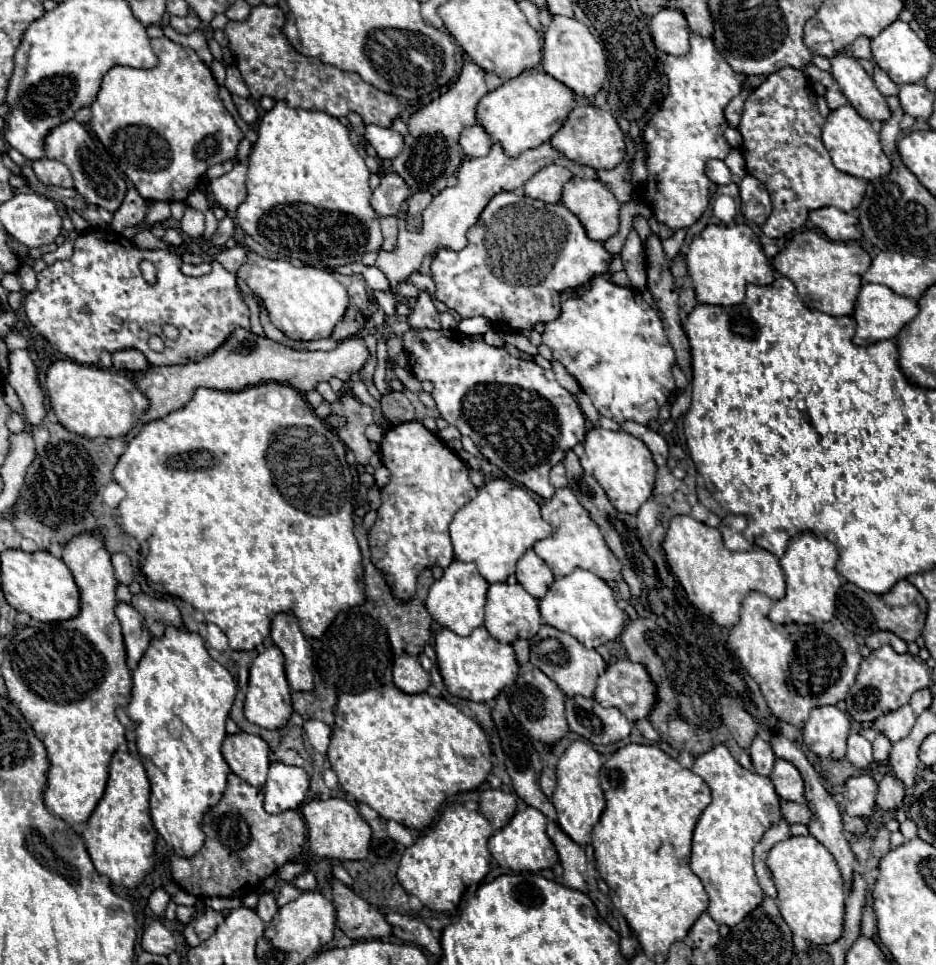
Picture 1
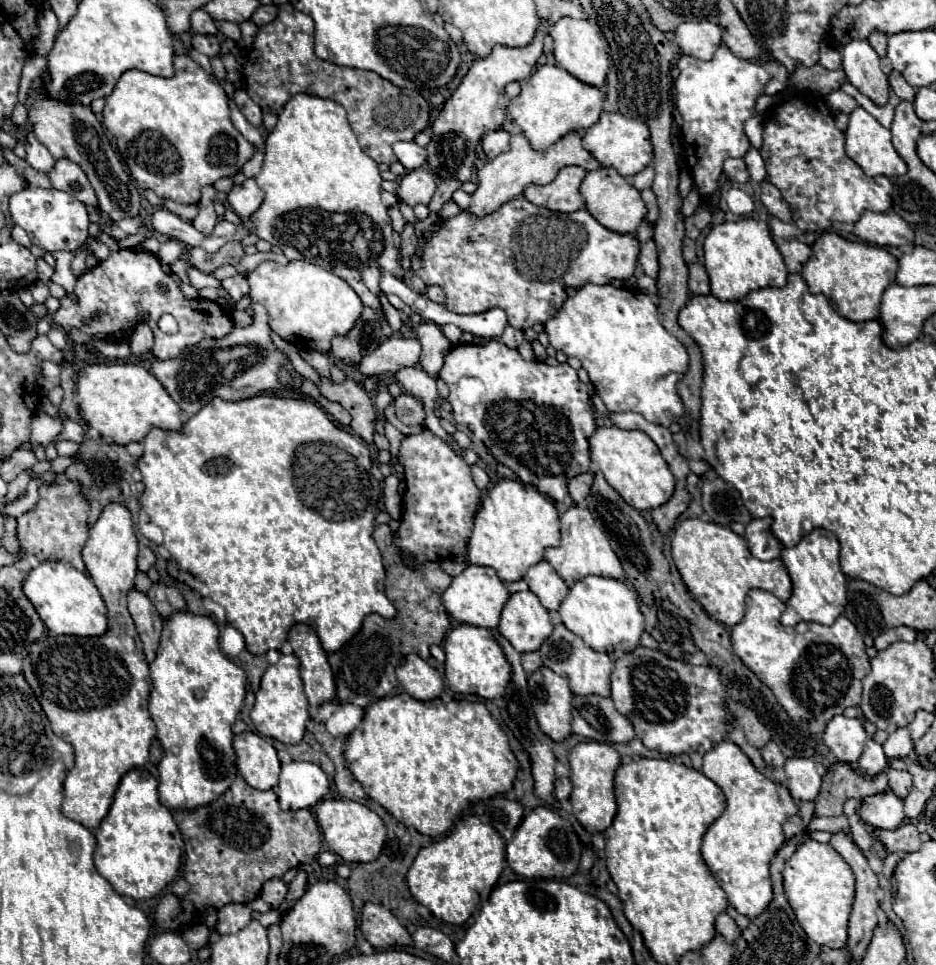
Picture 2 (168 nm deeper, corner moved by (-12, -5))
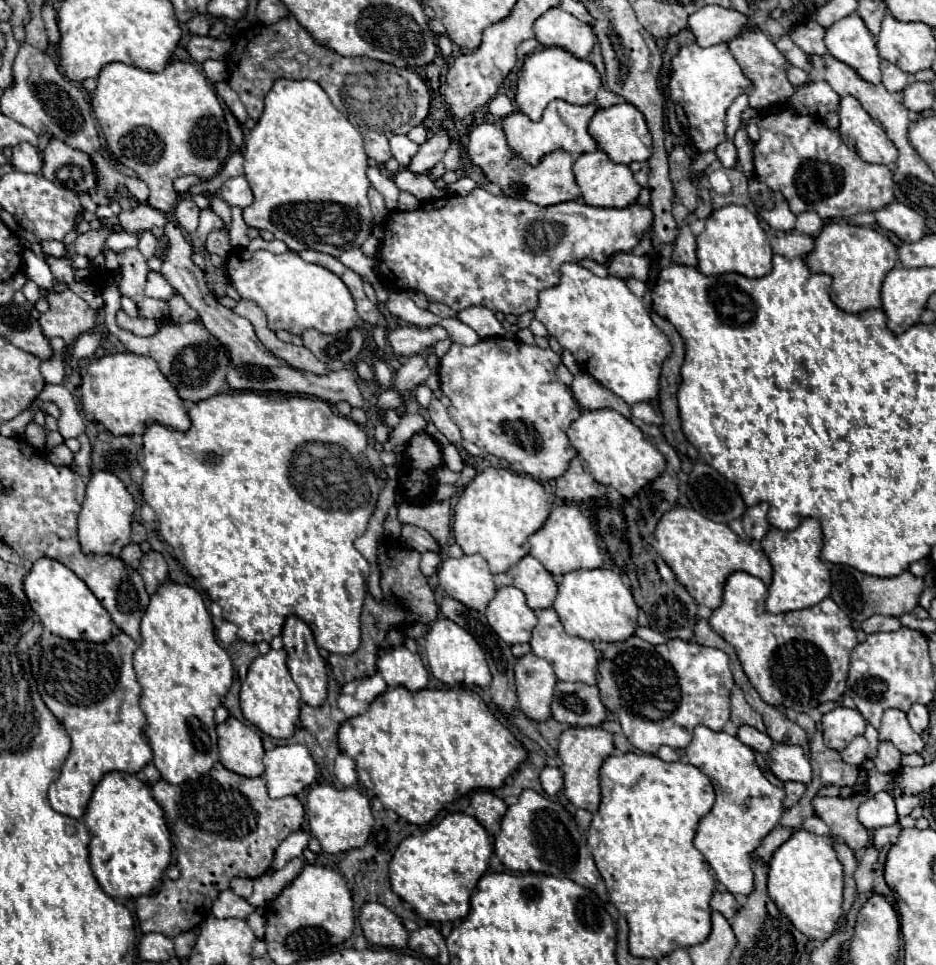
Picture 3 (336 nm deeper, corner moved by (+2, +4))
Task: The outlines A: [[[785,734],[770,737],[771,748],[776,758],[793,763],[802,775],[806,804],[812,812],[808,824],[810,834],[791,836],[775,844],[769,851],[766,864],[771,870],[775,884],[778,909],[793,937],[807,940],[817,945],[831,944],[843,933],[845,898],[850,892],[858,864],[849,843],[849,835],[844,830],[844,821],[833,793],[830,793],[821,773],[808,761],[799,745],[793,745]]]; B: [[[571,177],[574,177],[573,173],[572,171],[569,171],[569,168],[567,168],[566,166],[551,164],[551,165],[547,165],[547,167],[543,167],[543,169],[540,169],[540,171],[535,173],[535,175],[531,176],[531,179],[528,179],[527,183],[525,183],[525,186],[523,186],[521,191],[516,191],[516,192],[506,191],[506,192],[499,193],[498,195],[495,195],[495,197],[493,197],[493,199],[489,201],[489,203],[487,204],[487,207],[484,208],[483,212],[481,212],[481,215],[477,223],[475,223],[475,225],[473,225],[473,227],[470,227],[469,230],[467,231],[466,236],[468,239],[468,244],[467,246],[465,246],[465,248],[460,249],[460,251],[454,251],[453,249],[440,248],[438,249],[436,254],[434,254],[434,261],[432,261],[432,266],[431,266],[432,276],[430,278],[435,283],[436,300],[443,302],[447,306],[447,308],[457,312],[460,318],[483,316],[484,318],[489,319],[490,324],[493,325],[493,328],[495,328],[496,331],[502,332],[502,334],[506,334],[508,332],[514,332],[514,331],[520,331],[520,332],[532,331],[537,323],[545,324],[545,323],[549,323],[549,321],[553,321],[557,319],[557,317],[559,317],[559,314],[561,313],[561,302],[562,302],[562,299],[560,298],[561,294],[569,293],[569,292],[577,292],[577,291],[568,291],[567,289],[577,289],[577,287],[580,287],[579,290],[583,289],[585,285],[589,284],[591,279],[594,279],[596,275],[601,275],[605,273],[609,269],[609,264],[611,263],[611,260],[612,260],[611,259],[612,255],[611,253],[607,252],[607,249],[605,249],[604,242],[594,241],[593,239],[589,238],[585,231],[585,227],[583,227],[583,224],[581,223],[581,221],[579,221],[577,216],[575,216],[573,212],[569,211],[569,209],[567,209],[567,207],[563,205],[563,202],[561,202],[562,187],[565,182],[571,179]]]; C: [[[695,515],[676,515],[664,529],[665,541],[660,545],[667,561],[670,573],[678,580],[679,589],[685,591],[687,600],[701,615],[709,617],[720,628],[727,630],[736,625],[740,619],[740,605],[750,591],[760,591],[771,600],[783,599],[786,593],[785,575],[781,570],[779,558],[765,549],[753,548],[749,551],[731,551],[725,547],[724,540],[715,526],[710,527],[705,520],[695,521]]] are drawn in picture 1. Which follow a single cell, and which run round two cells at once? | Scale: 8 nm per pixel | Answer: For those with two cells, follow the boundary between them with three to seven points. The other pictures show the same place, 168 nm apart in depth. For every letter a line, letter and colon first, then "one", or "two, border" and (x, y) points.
A: two, border (810, 833), (833, 857), (840, 870), (847, 892)
B: two, border (520, 192), (545, 202), (560, 202)
C: one

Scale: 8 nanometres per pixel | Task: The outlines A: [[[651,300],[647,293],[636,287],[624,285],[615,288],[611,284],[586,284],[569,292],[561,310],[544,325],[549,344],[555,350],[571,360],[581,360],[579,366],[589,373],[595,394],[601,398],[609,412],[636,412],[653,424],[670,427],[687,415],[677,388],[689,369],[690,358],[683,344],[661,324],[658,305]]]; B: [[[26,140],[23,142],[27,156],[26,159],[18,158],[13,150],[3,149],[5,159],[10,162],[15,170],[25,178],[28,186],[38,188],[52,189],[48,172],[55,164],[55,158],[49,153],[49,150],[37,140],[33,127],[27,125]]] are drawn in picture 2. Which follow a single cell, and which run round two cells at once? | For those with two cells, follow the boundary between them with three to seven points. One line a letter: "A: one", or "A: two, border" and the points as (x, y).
A: one
B: two, border (26, 159), (33, 167), (47, 173)

